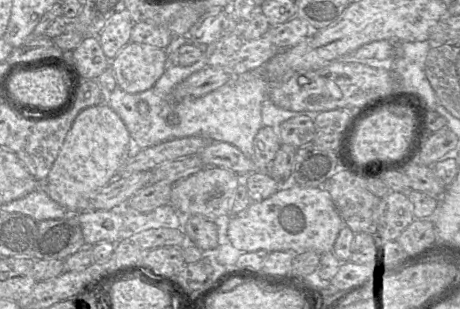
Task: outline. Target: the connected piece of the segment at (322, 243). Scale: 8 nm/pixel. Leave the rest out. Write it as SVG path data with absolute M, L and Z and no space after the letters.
M282 185L271 197L251 203L244 211L232 216L228 222L228 238L234 248L241 252L287 251L303 253L316 251L318 253L331 252L336 238L344 223L339 215L329 193L324 188L305 188L299 185Z

